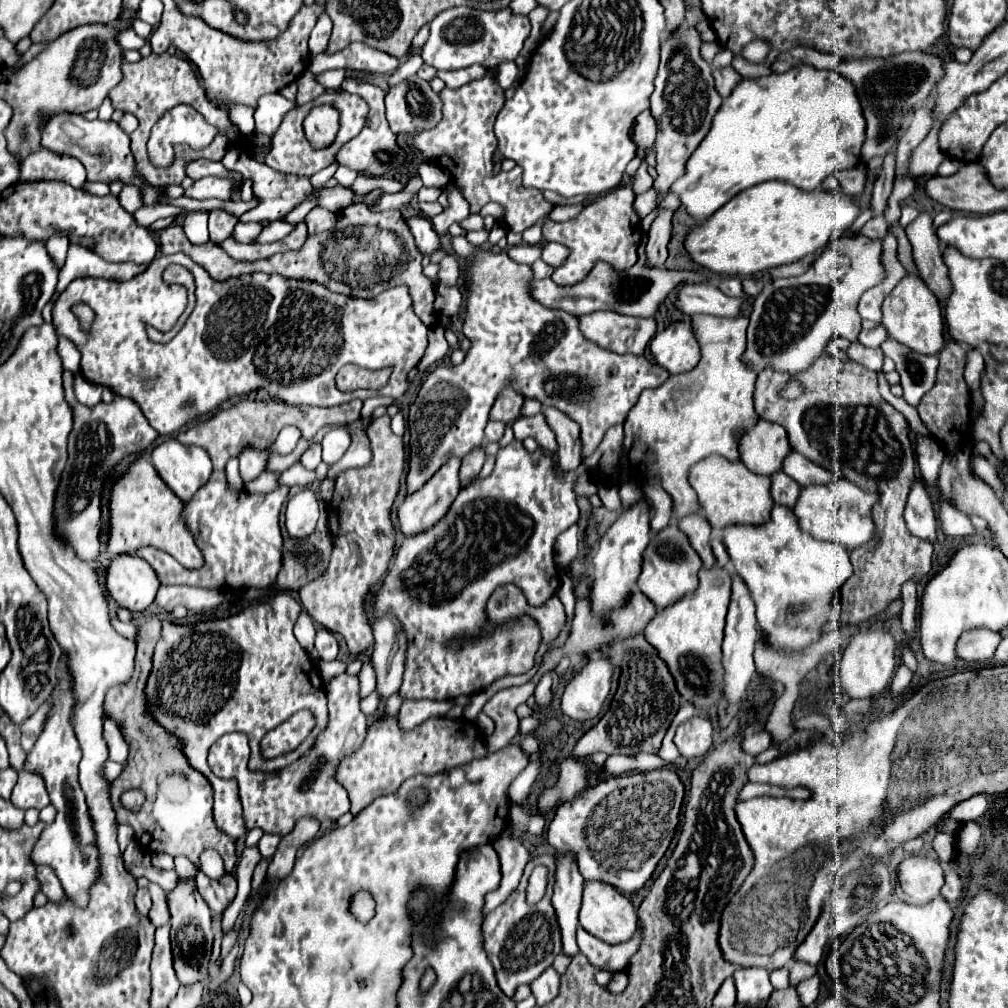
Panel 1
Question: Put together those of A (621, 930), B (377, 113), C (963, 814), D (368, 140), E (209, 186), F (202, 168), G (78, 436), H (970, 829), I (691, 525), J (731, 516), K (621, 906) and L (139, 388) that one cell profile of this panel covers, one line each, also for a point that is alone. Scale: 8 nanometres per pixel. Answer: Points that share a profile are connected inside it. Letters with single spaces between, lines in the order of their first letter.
A K
B D
C
E
F
G
H
I
J
L

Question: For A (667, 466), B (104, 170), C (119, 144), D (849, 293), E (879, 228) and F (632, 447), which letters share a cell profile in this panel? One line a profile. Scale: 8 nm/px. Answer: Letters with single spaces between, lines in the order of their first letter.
A F
B C
D
E

